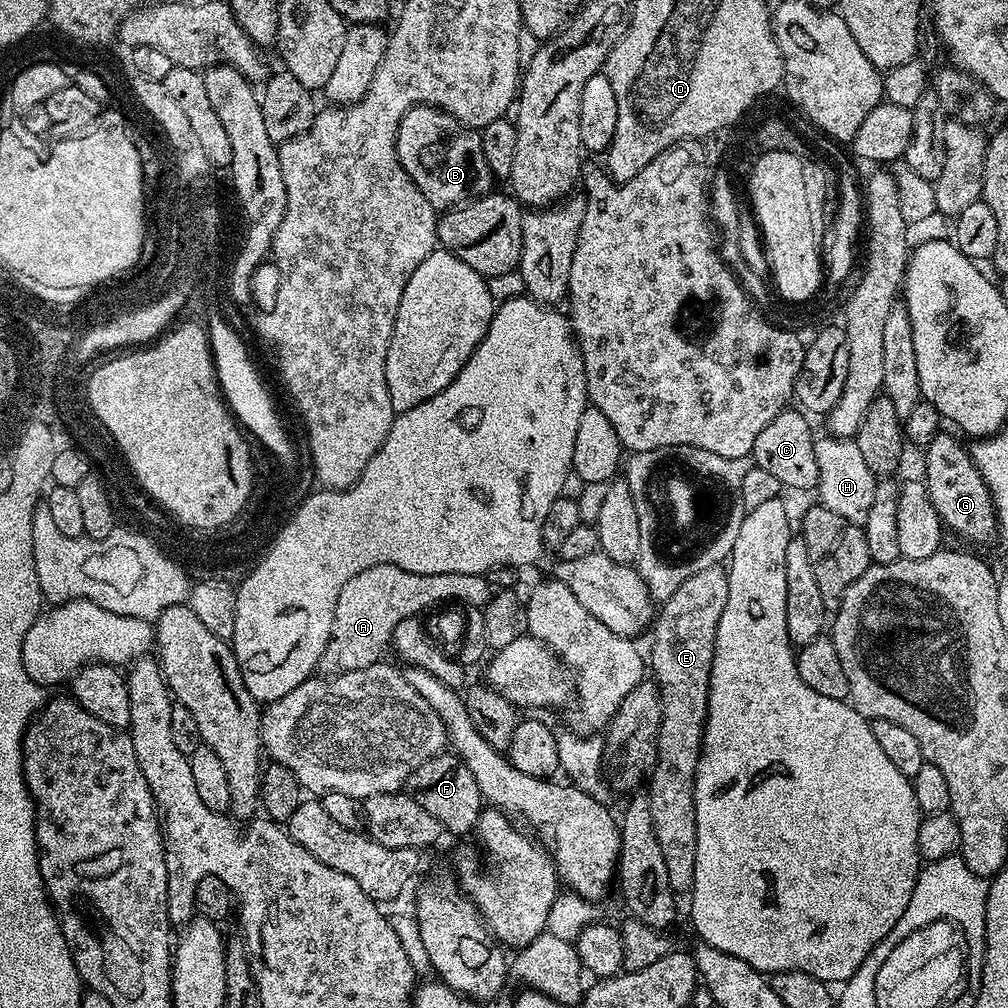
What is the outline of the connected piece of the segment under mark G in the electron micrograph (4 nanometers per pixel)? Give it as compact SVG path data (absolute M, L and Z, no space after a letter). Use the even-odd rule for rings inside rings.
M941 430L923 449L923 479L928 486L930 502L938 510L940 523L949 533L957 532L964 540L972 544L988 544L998 536L996 523L996 503L992 501L990 490L972 461L972 453L963 448L947 431Z

